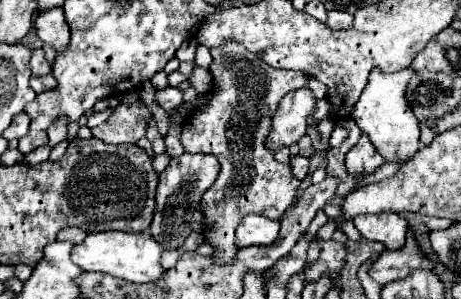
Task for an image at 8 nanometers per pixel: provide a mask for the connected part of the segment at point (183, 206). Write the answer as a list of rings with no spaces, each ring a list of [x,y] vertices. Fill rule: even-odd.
[[[182,154],[178,160],[172,158],[168,168],[160,174],[160,182],[156,188],[156,212],[152,220],[152,238],[164,250],[176,250],[184,246],[184,240],[194,232],[192,230],[192,214],[196,212],[202,194],[212,186],[218,176],[218,160],[208,154]]]

